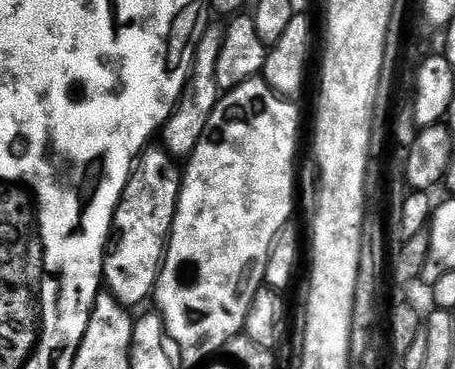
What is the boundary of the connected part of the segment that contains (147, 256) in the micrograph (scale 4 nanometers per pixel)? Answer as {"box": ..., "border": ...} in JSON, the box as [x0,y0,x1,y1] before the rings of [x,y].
{"box":[103,146,183,305],"border":[[[151,146],[139,157],[129,182],[123,191],[123,197],[115,211],[113,225],[113,243],[103,261],[105,284],[124,305],[139,304],[155,291],[159,280],[159,269],[163,266],[163,258],[167,255],[167,242],[171,238],[171,227],[175,221],[175,211],[179,205],[179,191],[183,188],[183,172],[177,165],[176,157],[163,146]]]}

